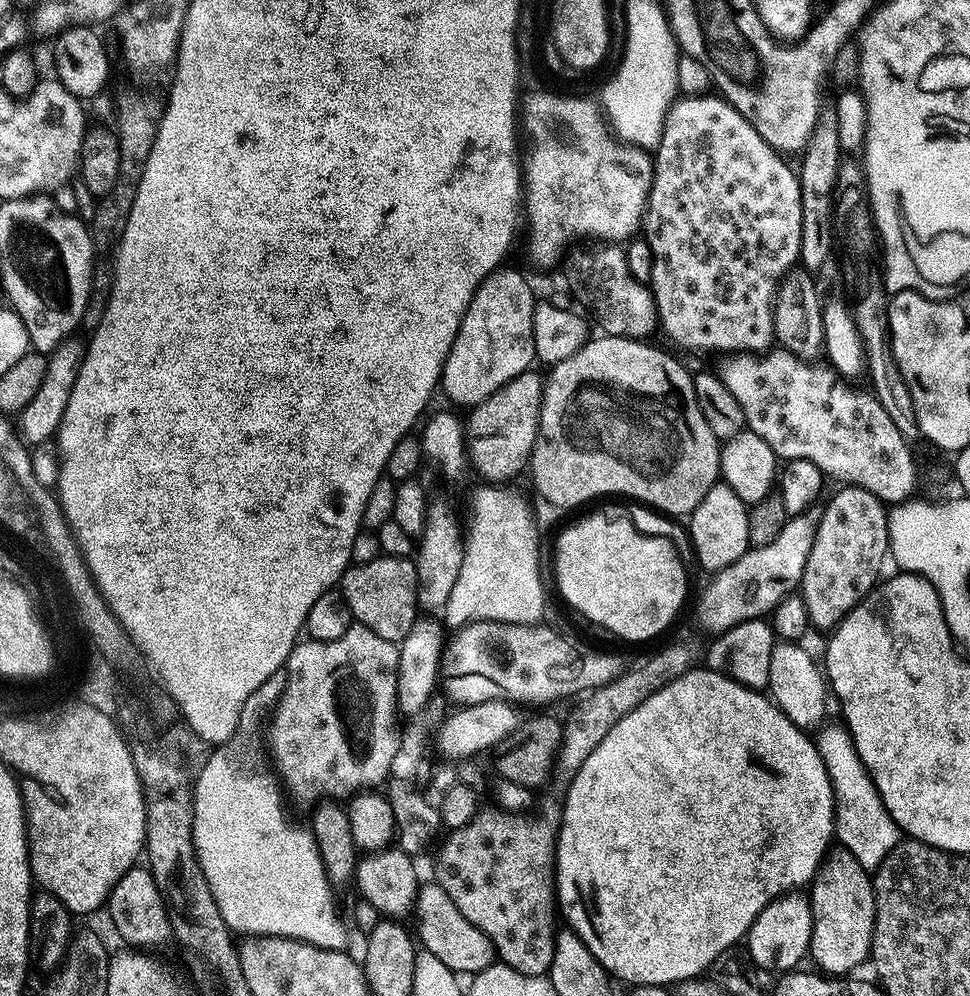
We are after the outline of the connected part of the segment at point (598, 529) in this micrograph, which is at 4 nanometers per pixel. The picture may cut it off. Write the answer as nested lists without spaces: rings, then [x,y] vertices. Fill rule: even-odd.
[[[592,512],[581,520],[576,520],[556,540],[556,584],[564,595],[564,600],[572,608],[577,608],[588,620],[601,624],[608,632],[621,636],[624,640],[648,640],[659,632],[668,628],[668,623],[680,612],[680,606],[684,602],[684,595],[688,592],[688,576],[684,573],[685,561],[677,551],[677,547],[668,538],[660,536],[648,536],[646,533],[638,532],[634,522],[628,514],[619,516],[616,512]]]

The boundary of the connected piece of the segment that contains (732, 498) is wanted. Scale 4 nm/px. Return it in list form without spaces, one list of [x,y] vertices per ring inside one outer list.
[[[717,482],[706,494],[706,498],[702,498],[702,502],[698,502],[698,506],[690,513],[686,529],[694,560],[700,563],[708,574],[718,573],[726,566],[738,562],[738,558],[742,558],[742,554],[748,551],[749,509],[749,505],[744,504],[742,498],[738,498],[738,494],[734,494],[728,484]]]

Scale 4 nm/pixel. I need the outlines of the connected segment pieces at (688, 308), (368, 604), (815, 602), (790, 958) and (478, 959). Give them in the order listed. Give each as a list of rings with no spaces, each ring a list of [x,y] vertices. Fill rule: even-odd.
[[[701,94],[699,96],[690,96],[687,98],[677,99],[671,111],[668,114],[668,119],[664,123],[664,133],[659,144],[654,149],[654,173],[652,178],[652,193],[648,196],[648,210],[644,216],[642,225],[643,239],[647,240],[650,250],[654,254],[654,270],[652,271],[652,279],[650,287],[652,296],[656,300],[656,311],[658,320],[661,325],[668,327],[668,332],[676,340],[681,340],[684,344],[693,344],[696,348],[728,348],[724,350],[749,350],[752,352],[760,352],[767,349],[773,343],[774,333],[772,330],[772,309],[774,307],[774,297],[776,295],[776,286],[781,277],[785,275],[800,259],[800,239],[802,238],[802,198],[800,197],[800,181],[797,173],[787,164],[785,157],[776,149],[771,148],[762,138],[762,134],[758,134],[758,130],[747,120],[735,106],[728,103],[727,100],[716,94]]]
[[[381,554],[375,560],[365,564],[349,566],[341,576],[338,588],[343,592],[346,602],[350,606],[355,623],[374,630],[374,634],[378,634],[378,638],[386,638],[391,644],[399,645],[400,641],[406,638],[406,634],[410,634],[410,630],[418,618],[417,583],[416,566],[411,559]]]
[[[844,486],[839,490],[841,492],[828,505],[823,505],[814,546],[810,546],[798,589],[804,597],[808,622],[813,629],[832,630],[841,624],[852,607],[876,587],[879,568],[889,555],[885,501],[865,488]]]
[[[791,890],[772,900],[754,918],[746,937],[747,959],[760,968],[769,968],[775,974],[784,974],[795,969],[803,956],[809,955],[812,947],[812,902],[803,891]]]
[[[425,883],[417,891],[417,901],[414,905],[415,915],[418,914],[418,930],[416,934],[421,947],[436,957],[439,964],[447,971],[468,972],[476,975],[488,969],[497,959],[496,947],[482,930],[478,930],[466,918],[462,917],[450,896],[439,884]]]

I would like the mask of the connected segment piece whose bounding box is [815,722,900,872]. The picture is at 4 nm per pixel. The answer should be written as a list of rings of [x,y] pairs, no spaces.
[[[828,724],[817,734],[816,748],[831,780],[835,799],[834,832],[837,841],[850,850],[862,868],[876,871],[900,841],[900,831],[892,815],[881,802],[880,792],[857,753],[853,738],[845,725]]]

